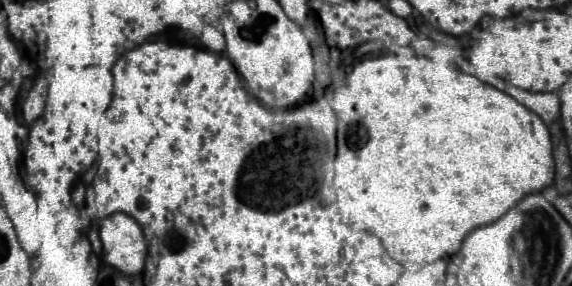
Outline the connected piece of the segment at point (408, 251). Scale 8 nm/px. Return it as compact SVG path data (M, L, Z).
M383 54L377 58L361 60L353 68L353 72L345 78L345 82L333 90L331 108L335 110L339 118L339 128L337 128L339 150L337 150L337 156L336 153L335 155L328 153L325 159L321 159L321 166L319 166L321 168L317 168L317 180L321 182L321 194L325 202L329 204L329 212L333 212L335 220L339 220L347 228L353 228L357 232L375 234L387 248L389 256L401 264L429 264L429 262L457 254L465 236L473 228L499 220L521 198L533 192L543 192L547 186L553 184L553 178L555 178L551 134L545 122L535 112L527 110L523 104L519 104L509 94L489 84L483 84L475 76L463 74L461 70L453 70L449 66L439 66L425 56L397 58L395 54Z

